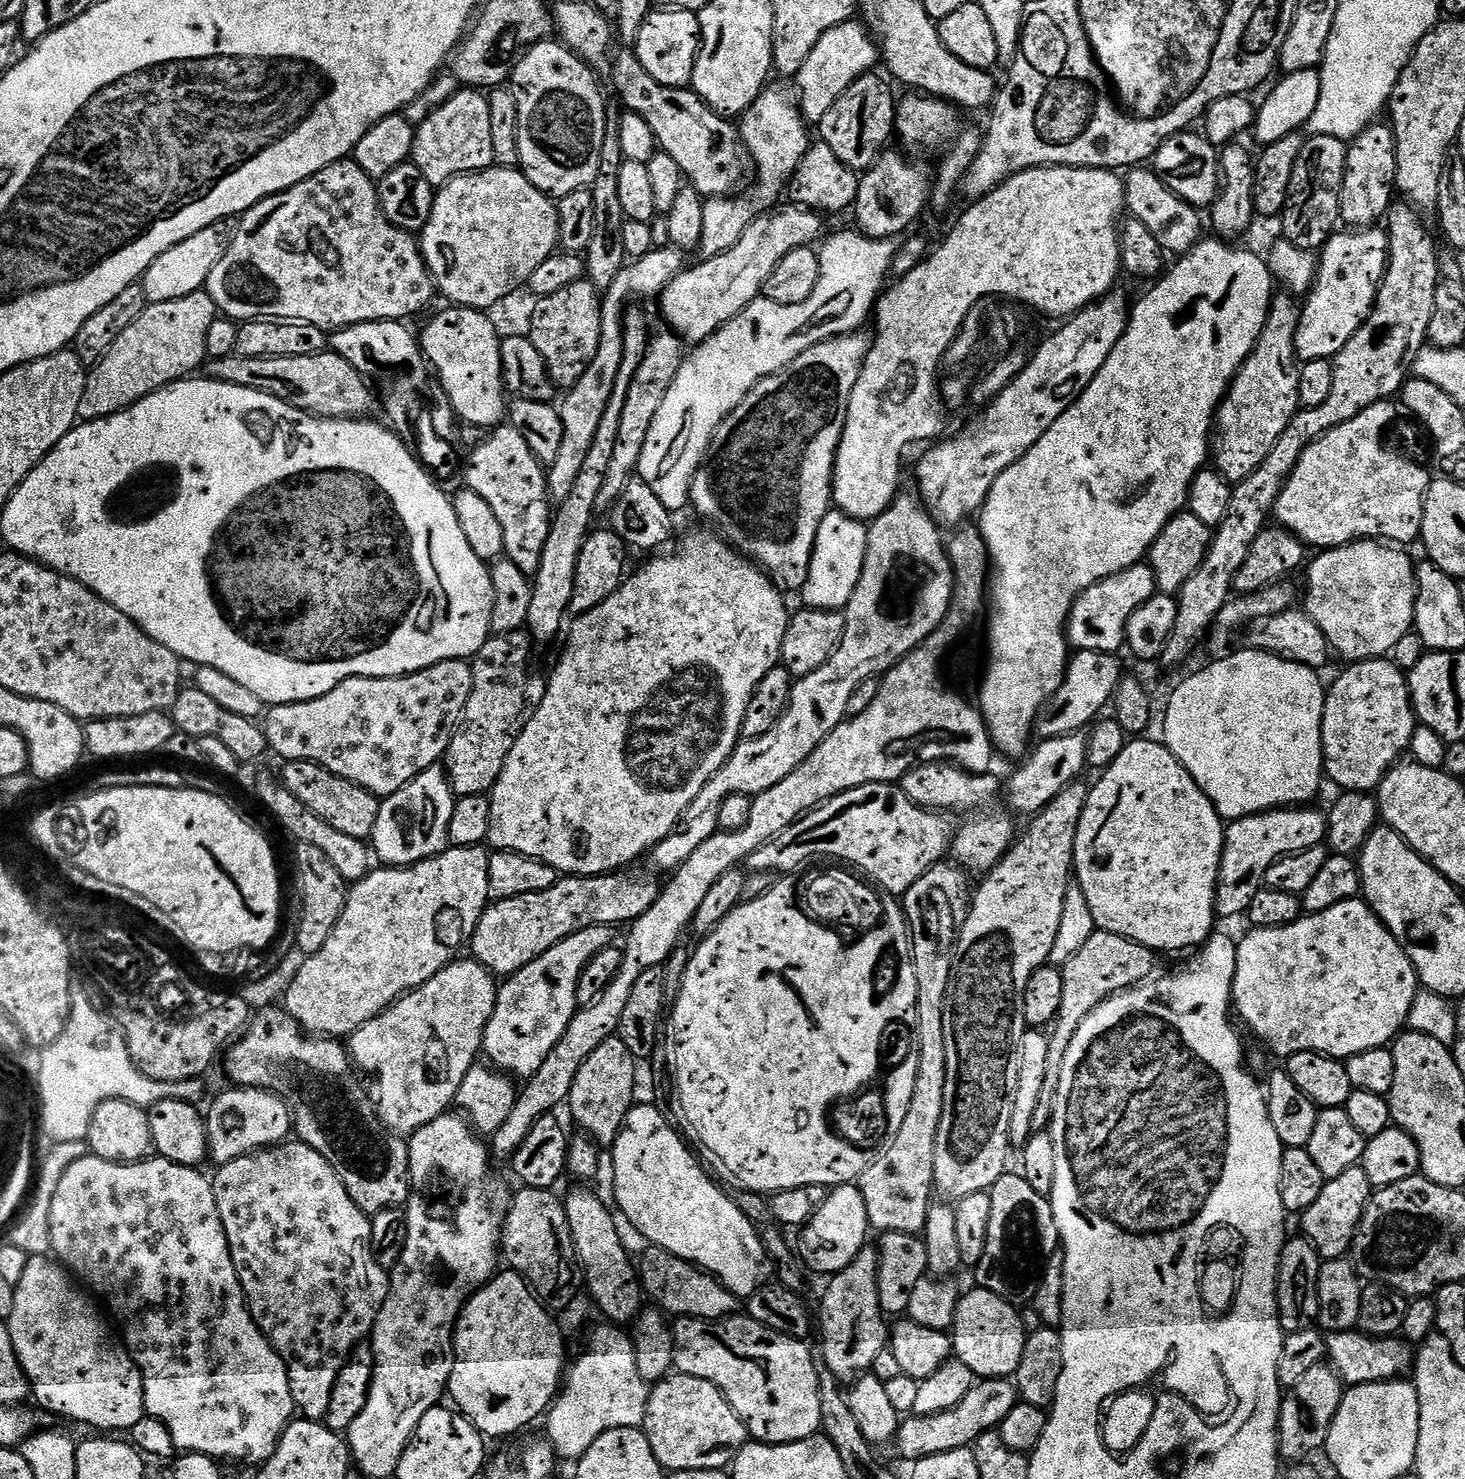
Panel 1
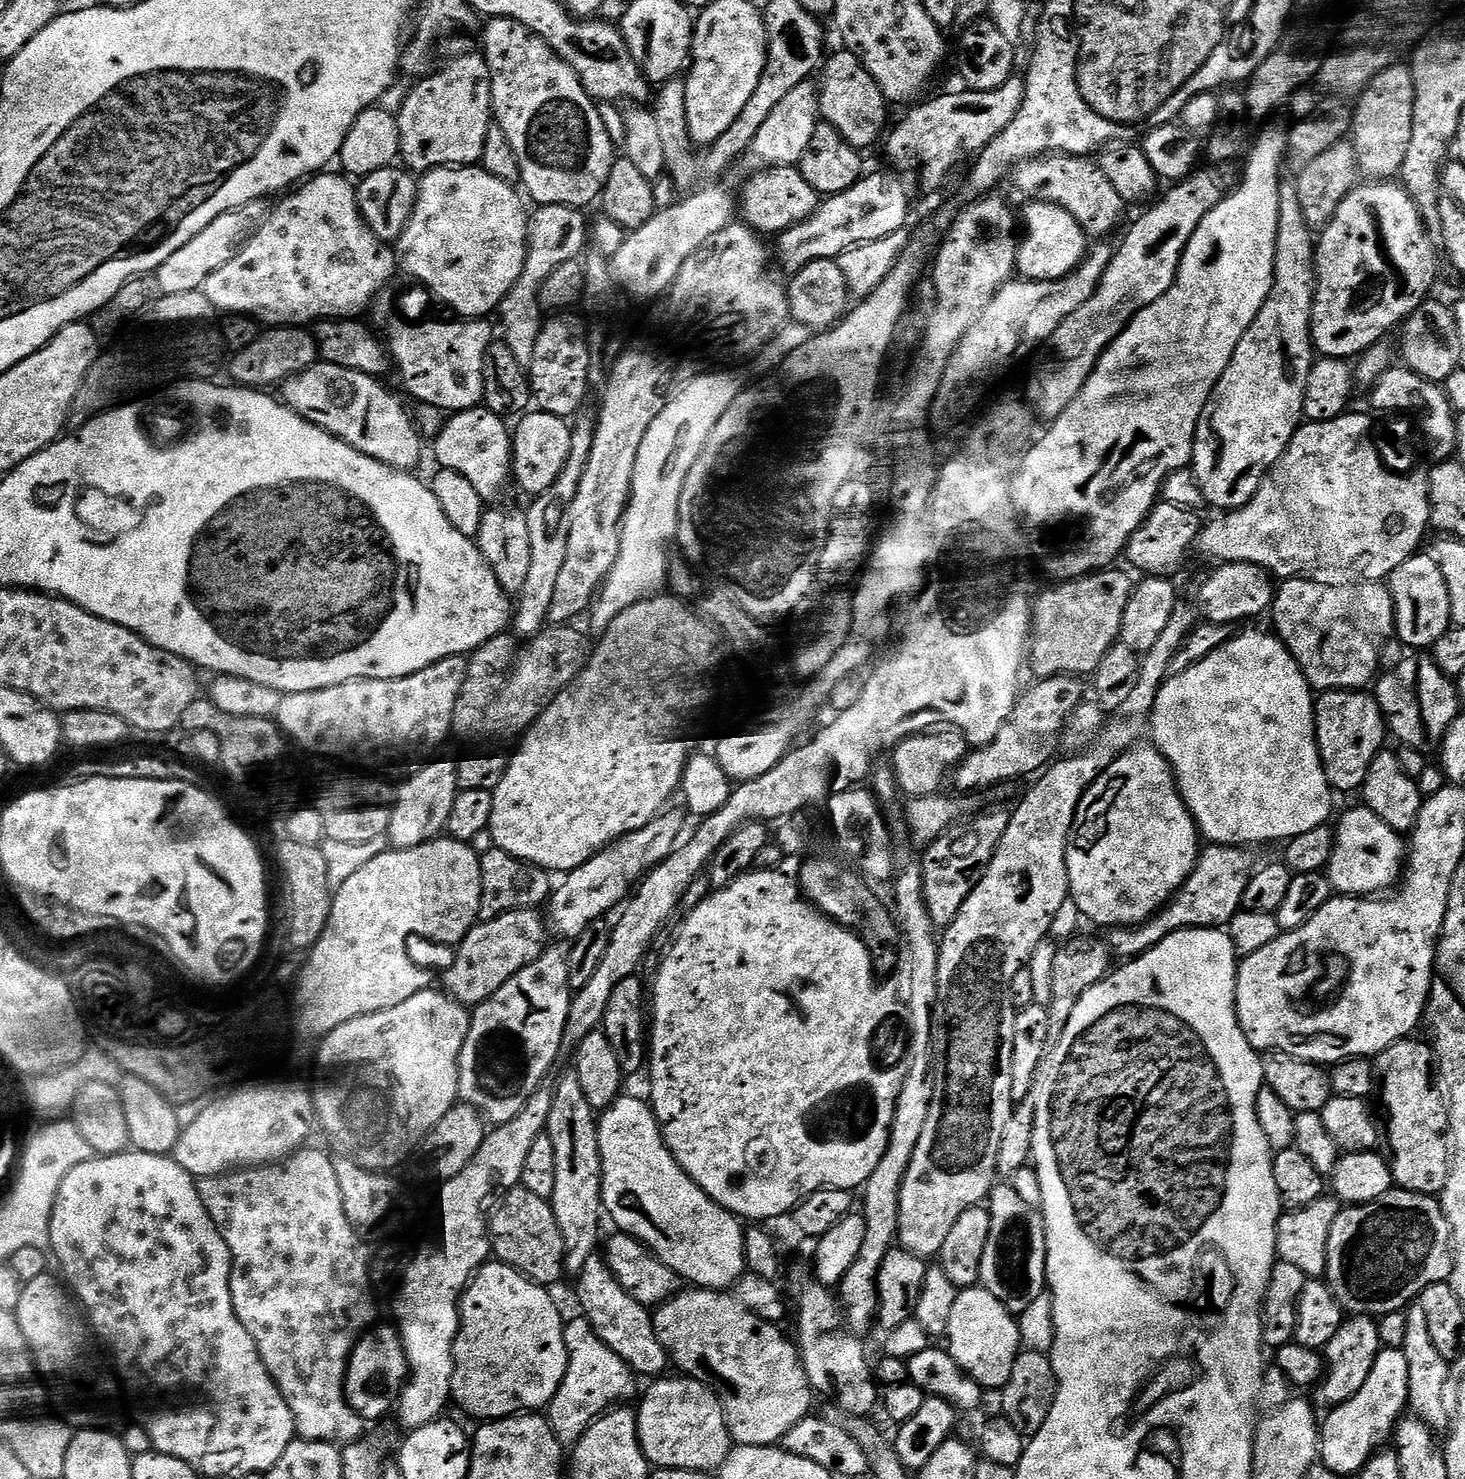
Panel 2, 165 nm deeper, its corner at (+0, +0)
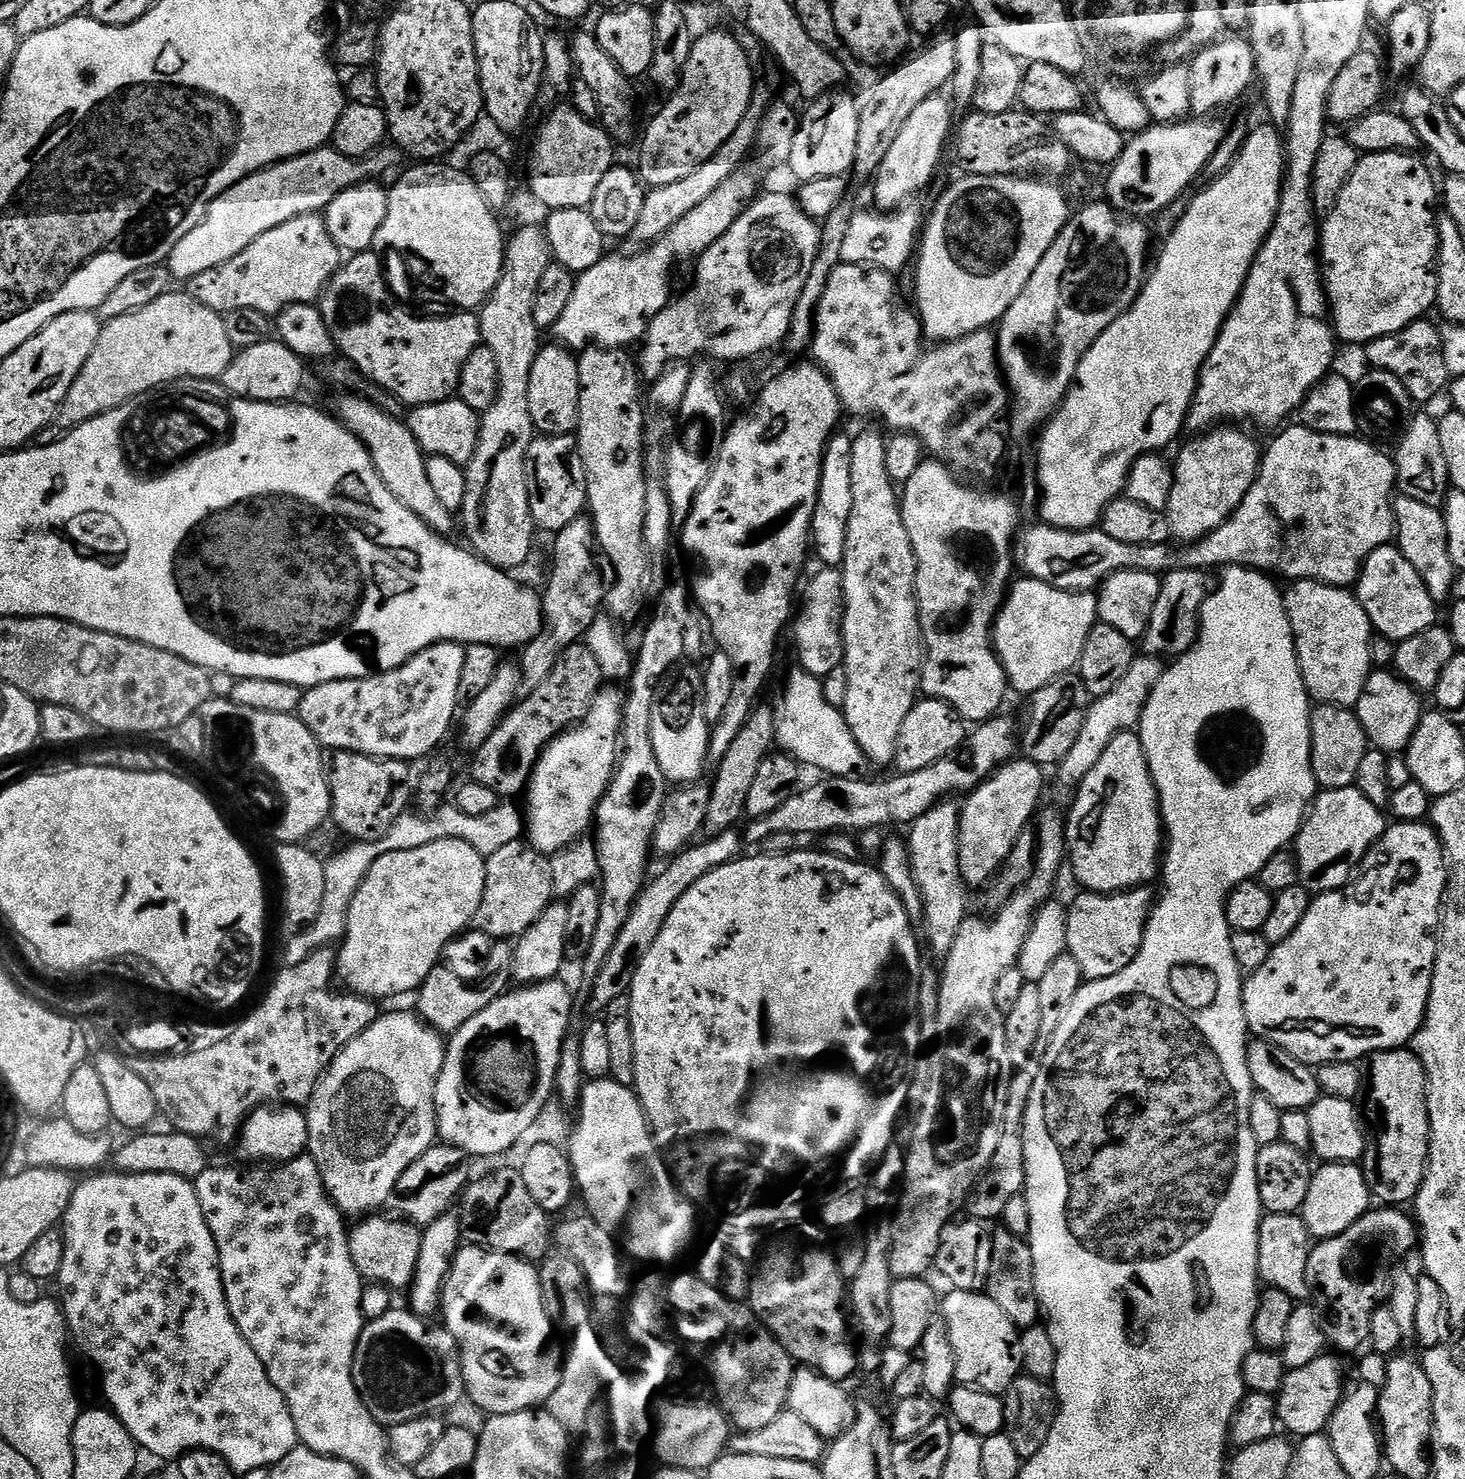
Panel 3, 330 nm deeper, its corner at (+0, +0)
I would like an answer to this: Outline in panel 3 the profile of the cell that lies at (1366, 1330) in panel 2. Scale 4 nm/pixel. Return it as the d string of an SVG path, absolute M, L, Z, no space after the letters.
M1325 1354L1314 1358L1314 1362L1308 1363L1307 1366L1290 1368L1285 1371L1284 1381L1275 1397L1280 1419L1279 1427L1289 1437L1318 1436L1327 1429L1334 1410L1340 1405L1340 1400L1346 1391L1344 1368L1340 1365L1339 1359L1341 1360L1339 1355Z

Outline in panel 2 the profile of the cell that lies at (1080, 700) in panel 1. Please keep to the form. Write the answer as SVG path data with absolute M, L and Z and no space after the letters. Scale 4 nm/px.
M1050 676L1035 681L1033 688L1028 688L1019 693L1016 697L1014 710L1002 722L1002 730L994 737L994 742L973 747L963 762L952 771L950 784L957 788L955 791L960 794L972 794L968 792L980 792L983 788L996 788L1007 780L1020 780L1023 776L1035 777L1037 773L1048 767L1050 761L1057 755L1060 748L1060 735L1064 724L1068 721L1068 715L1080 705L1085 699L1084 688L1079 679L1074 676Z

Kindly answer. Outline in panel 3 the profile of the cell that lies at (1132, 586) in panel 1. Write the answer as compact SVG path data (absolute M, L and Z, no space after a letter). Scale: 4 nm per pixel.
M1018 580L1009 587L996 614L990 644L1008 675L1011 691L1031 694L1079 665L1082 645L1098 622L1096 599L1086 592L1058 590L1037 580Z

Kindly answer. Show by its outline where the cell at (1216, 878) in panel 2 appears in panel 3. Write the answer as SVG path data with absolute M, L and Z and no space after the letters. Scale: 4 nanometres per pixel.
M1148 886L1130 888L1126 892L1077 891L1066 911L1067 951L1082 966L1085 981L1114 978L1134 962L1144 941L1144 931L1152 917L1154 892Z

